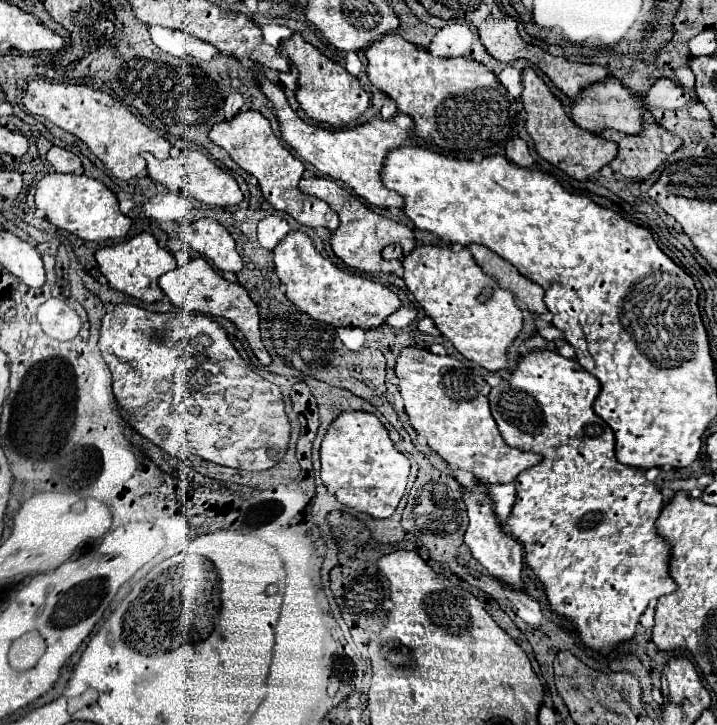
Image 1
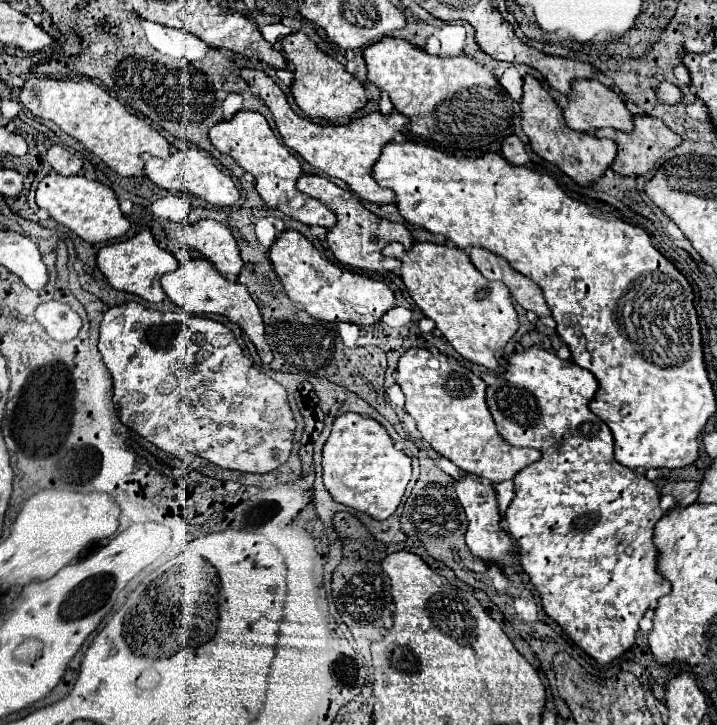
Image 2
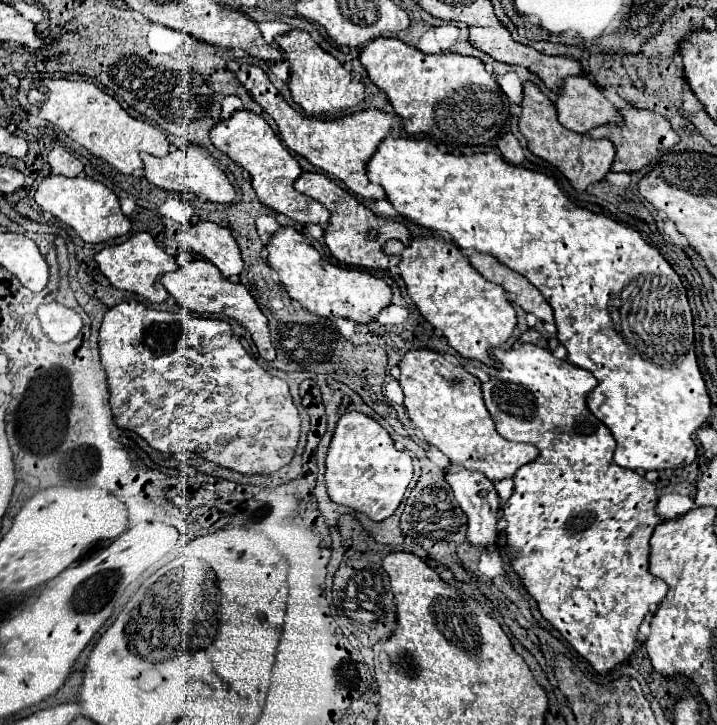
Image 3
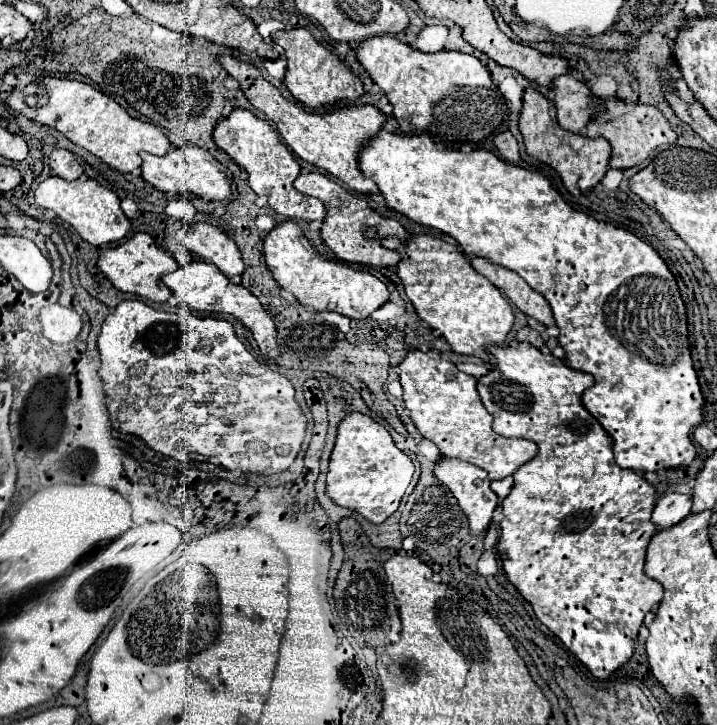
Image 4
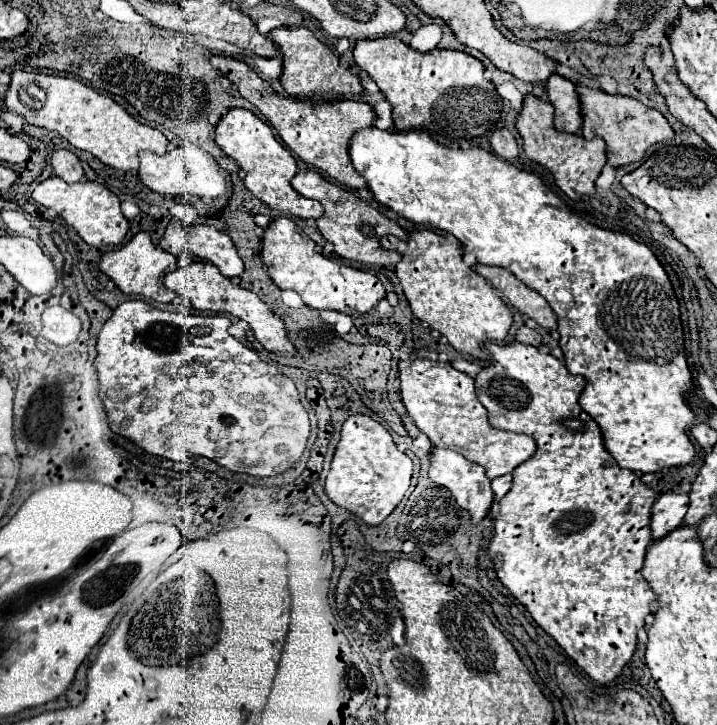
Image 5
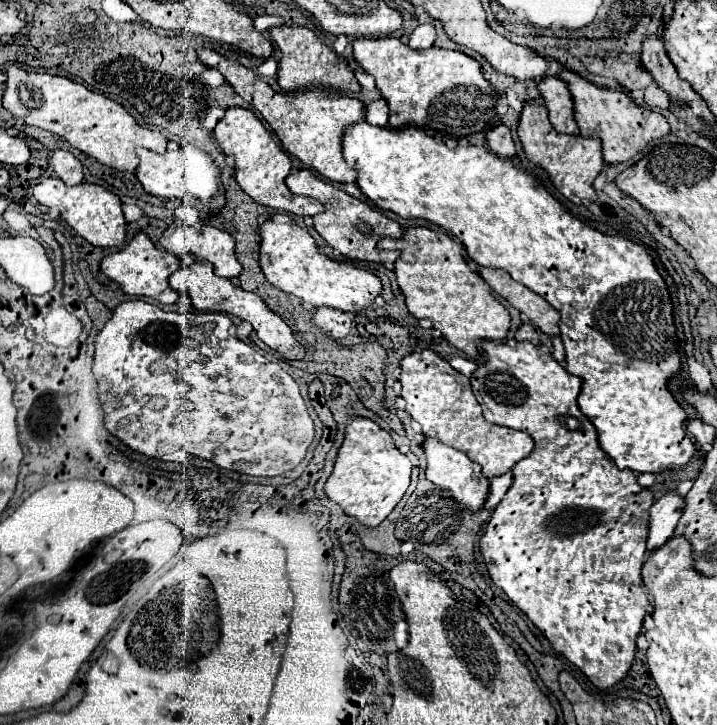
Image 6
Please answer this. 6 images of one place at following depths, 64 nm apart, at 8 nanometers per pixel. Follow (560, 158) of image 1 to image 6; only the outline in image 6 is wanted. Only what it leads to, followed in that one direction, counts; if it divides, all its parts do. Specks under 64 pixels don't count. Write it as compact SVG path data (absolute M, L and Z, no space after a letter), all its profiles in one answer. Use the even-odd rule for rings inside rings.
M528 100L524 104L524 110L522 110L520 122L518 122L518 136L520 136L522 148L526 152L526 158L530 162L542 166L550 174L552 184L570 202L580 204L584 198L586 200L596 198L592 182L604 168L602 142L598 138L582 138L580 134L558 134L548 120L548 108L534 100Z

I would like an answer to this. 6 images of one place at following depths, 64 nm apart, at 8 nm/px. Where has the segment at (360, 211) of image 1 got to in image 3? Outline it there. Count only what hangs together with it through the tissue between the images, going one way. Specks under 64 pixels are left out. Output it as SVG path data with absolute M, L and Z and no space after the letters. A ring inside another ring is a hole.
M306 172L296 180L294 188L298 192L318 200L320 204L324 204L330 210L332 218L330 218L324 238L326 238L326 246L330 248L330 252L334 254L336 260L340 260L342 264L348 264L348 266L356 266L356 268L382 268L382 270L388 270L388 268L394 268L400 264L398 256L384 256L382 248L390 238L398 238L404 246L410 244L410 232L406 230L404 224L372 214L364 204L360 204L356 200L356 196L352 196L348 190L340 188L334 180L330 180L324 174Z

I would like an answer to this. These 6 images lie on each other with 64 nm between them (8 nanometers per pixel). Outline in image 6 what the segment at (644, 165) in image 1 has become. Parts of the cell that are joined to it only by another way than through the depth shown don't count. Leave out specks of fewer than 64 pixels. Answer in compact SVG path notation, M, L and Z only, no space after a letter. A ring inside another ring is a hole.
M564 70L560 78L568 82L570 92L574 96L574 114L580 128L580 136L584 138L598 136L602 140L602 152L604 152L606 164L628 162L630 158L640 154L648 146L648 142L670 134L670 124L660 112L638 106L628 94L618 90L598 88L570 70Z

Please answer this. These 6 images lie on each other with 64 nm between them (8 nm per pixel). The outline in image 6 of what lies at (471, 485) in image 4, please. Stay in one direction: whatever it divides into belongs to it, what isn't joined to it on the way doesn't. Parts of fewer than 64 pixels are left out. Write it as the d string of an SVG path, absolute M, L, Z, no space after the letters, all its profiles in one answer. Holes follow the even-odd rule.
M426 438L424 452L426 452L426 458L428 458L426 478L430 482L434 482L436 486L448 488L452 492L452 496L456 498L456 502L466 506L472 512L478 512L478 510L484 508L488 492L490 492L490 482L488 482L486 476L482 476L478 464L468 460L468 456L464 452L456 452L456 448L450 448L450 446L446 446L438 440L432 440L432 438Z

